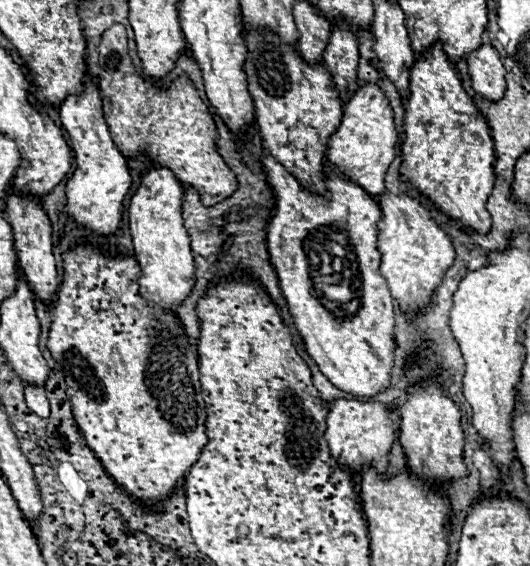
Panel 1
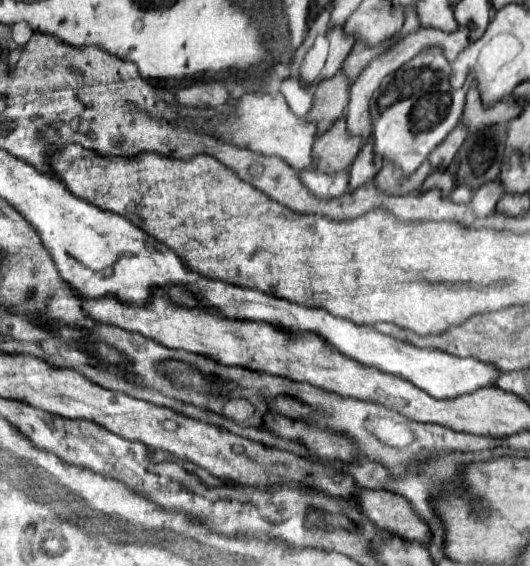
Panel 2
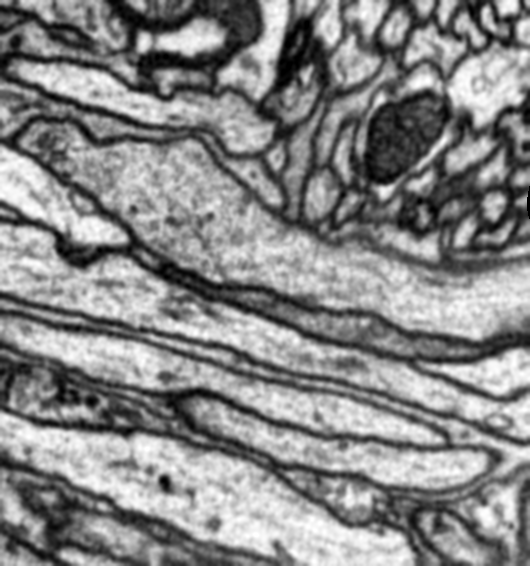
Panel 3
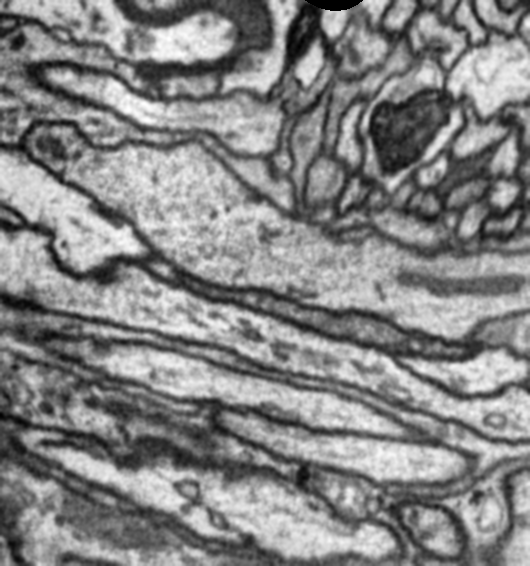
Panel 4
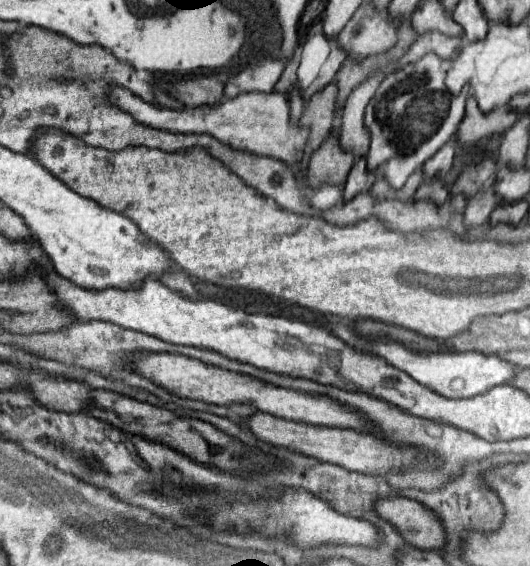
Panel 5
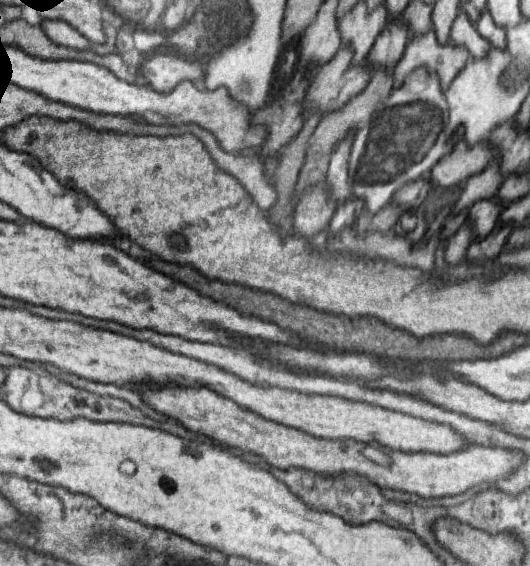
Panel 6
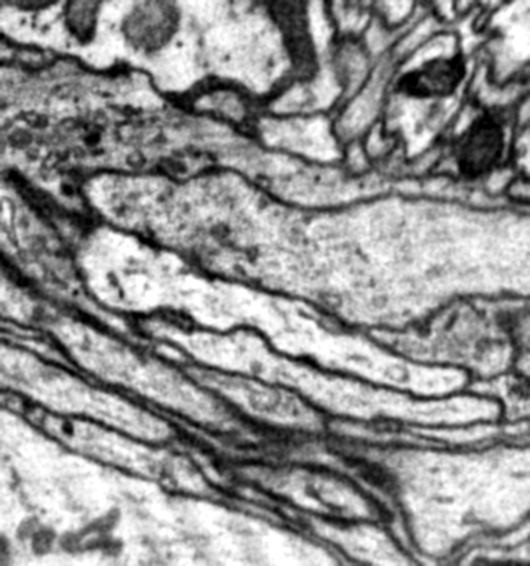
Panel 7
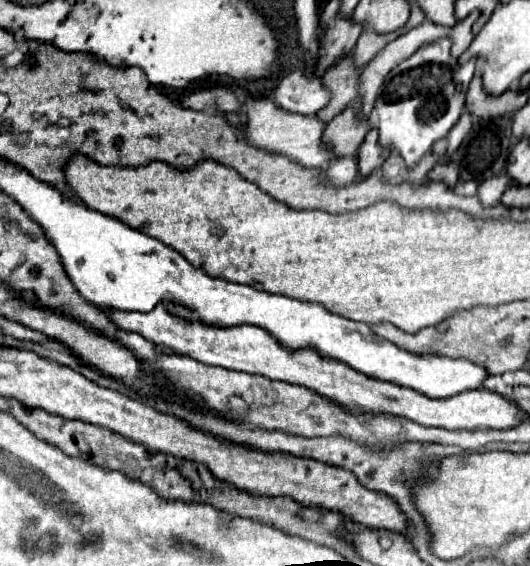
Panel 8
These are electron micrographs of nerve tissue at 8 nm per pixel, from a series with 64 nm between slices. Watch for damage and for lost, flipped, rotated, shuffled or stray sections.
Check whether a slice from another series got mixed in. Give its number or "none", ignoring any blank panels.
1

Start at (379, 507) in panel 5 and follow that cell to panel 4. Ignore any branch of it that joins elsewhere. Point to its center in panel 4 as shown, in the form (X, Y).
(434, 529)

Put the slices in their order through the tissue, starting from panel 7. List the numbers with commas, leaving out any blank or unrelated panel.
7, 8, 2, 5, 4, 3, 6

